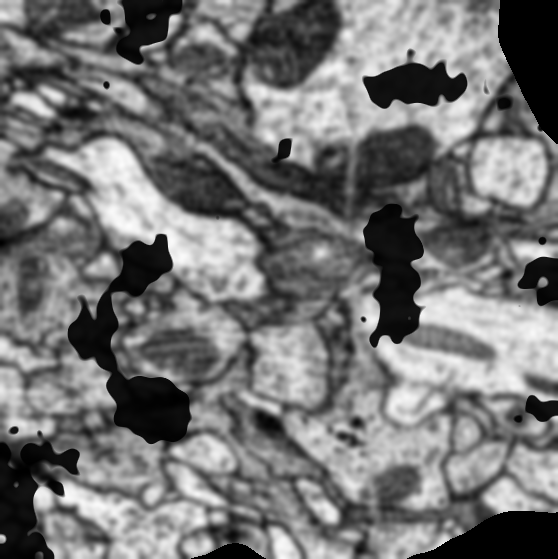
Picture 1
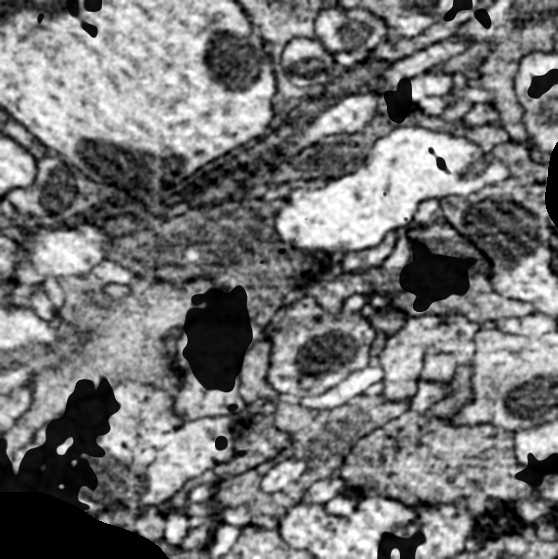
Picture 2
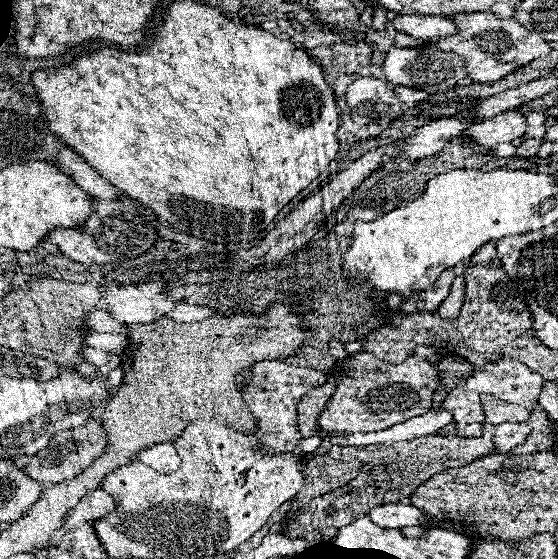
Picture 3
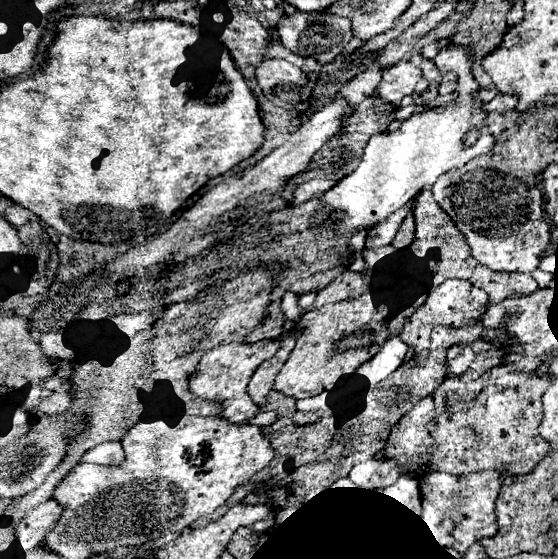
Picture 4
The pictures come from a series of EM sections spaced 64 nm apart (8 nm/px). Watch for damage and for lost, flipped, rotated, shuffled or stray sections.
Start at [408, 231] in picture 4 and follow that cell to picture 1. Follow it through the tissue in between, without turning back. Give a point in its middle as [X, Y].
[107, 268]

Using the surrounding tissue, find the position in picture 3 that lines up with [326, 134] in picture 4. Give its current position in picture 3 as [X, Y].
[401, 159]

